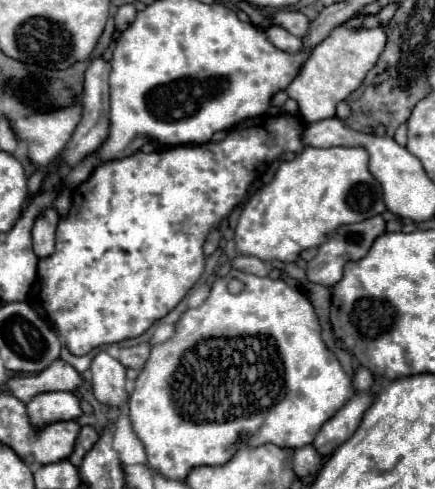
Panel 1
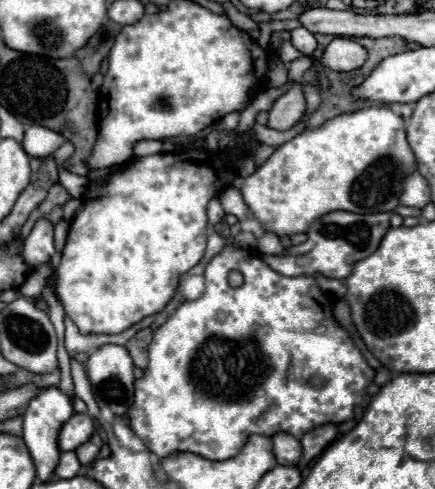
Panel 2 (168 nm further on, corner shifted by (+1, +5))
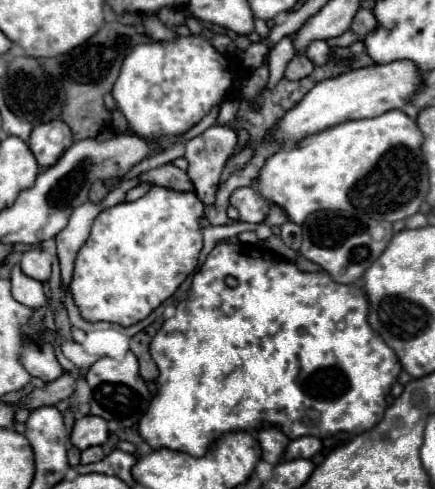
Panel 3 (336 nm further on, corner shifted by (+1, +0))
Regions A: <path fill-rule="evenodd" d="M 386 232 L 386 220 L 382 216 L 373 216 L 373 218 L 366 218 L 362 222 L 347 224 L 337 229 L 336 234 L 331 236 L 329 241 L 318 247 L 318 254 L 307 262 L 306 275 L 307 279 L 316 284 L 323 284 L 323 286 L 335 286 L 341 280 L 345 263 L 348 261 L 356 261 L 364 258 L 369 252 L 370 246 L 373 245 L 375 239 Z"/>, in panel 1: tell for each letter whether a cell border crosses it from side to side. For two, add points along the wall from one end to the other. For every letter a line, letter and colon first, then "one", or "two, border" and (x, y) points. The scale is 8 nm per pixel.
A: one

